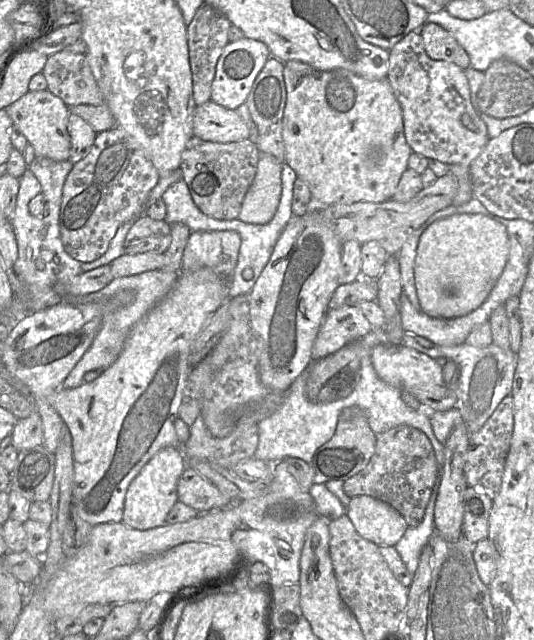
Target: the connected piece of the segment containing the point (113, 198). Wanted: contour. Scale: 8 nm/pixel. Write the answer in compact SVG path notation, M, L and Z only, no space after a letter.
M115 126L113 129L98 133L90 152L74 164L63 187L59 228L65 251L82 263L92 262L102 256L117 229L126 222L135 221L145 213L149 195L159 179L158 170L126 131Z

